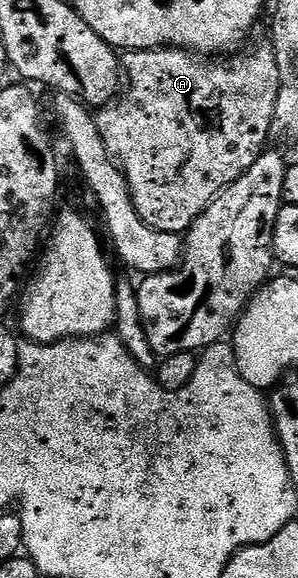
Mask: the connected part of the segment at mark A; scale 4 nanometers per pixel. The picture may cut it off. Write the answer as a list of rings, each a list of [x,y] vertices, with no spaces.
[[[270,45],[265,47],[254,47],[251,51],[243,50],[241,53],[231,54],[229,57],[207,57],[204,55],[196,55],[193,51],[183,51],[181,47],[157,47],[156,49],[148,49],[147,51],[128,51],[121,56],[120,66],[124,72],[124,90],[119,94],[118,98],[113,103],[106,104],[105,107],[101,108],[97,112],[96,118],[98,120],[98,128],[100,129],[100,137],[104,141],[104,145],[108,149],[108,153],[113,155],[118,166],[122,168],[122,171],[126,175],[126,180],[130,186],[130,196],[134,202],[134,208],[140,213],[140,217],[150,226],[152,229],[157,231],[167,231],[173,235],[182,235],[183,233],[190,230],[190,226],[198,220],[204,213],[204,209],[208,209],[208,205],[212,202],[221,191],[226,190],[227,187],[231,187],[233,183],[237,181],[239,177],[245,173],[248,169],[252,169],[252,165],[260,156],[263,151],[267,150],[268,140],[270,136],[270,126],[272,125],[273,114],[276,111],[277,94],[280,93],[280,69],[277,68],[277,55],[274,52],[274,48]]]

